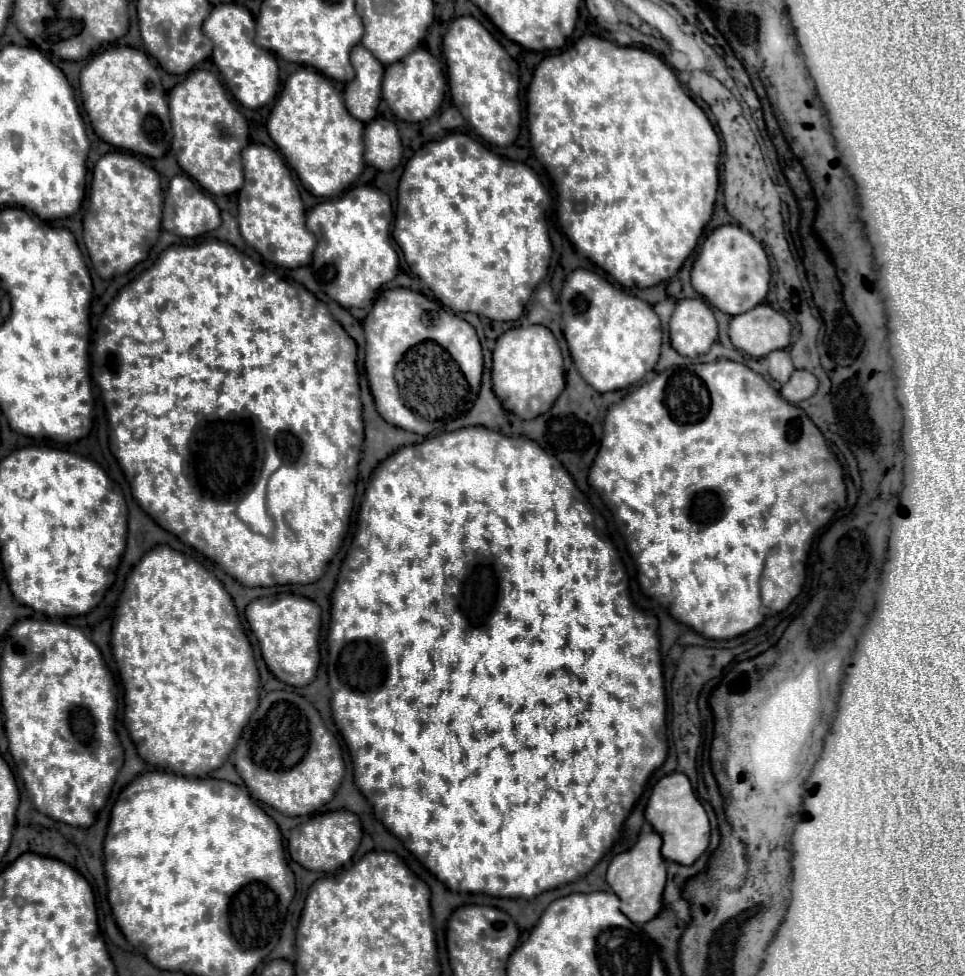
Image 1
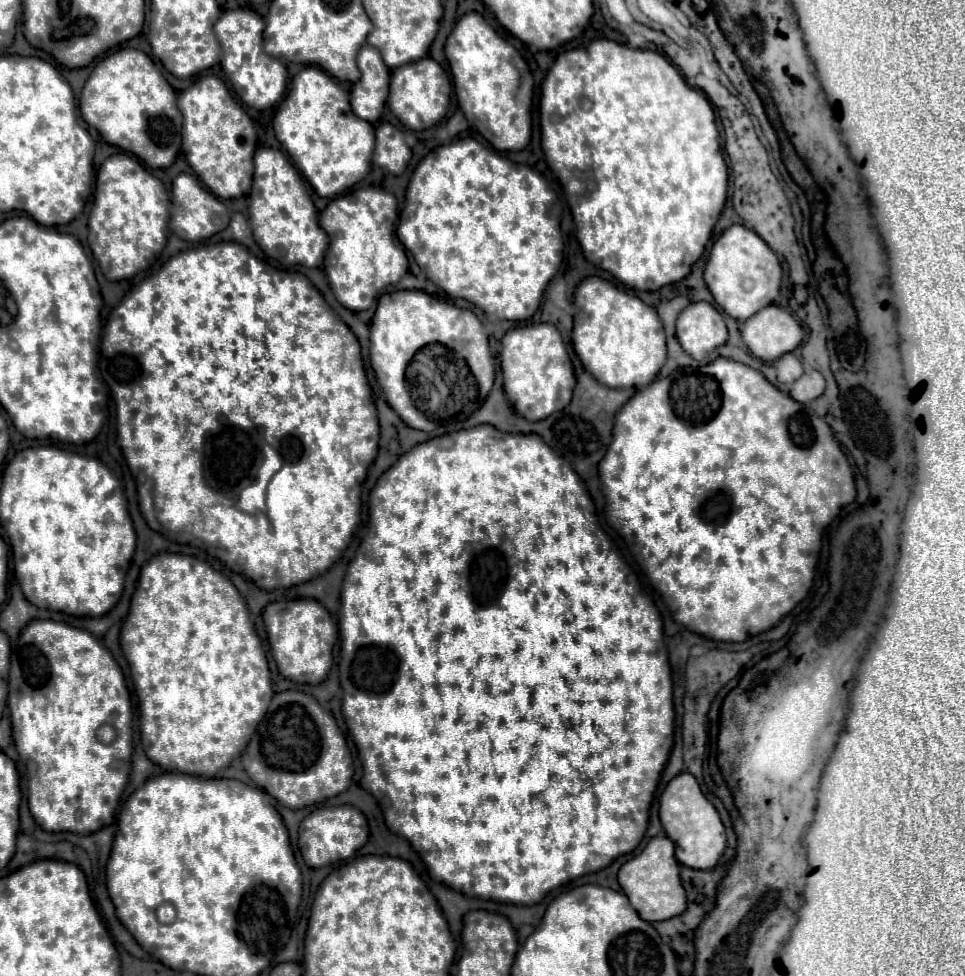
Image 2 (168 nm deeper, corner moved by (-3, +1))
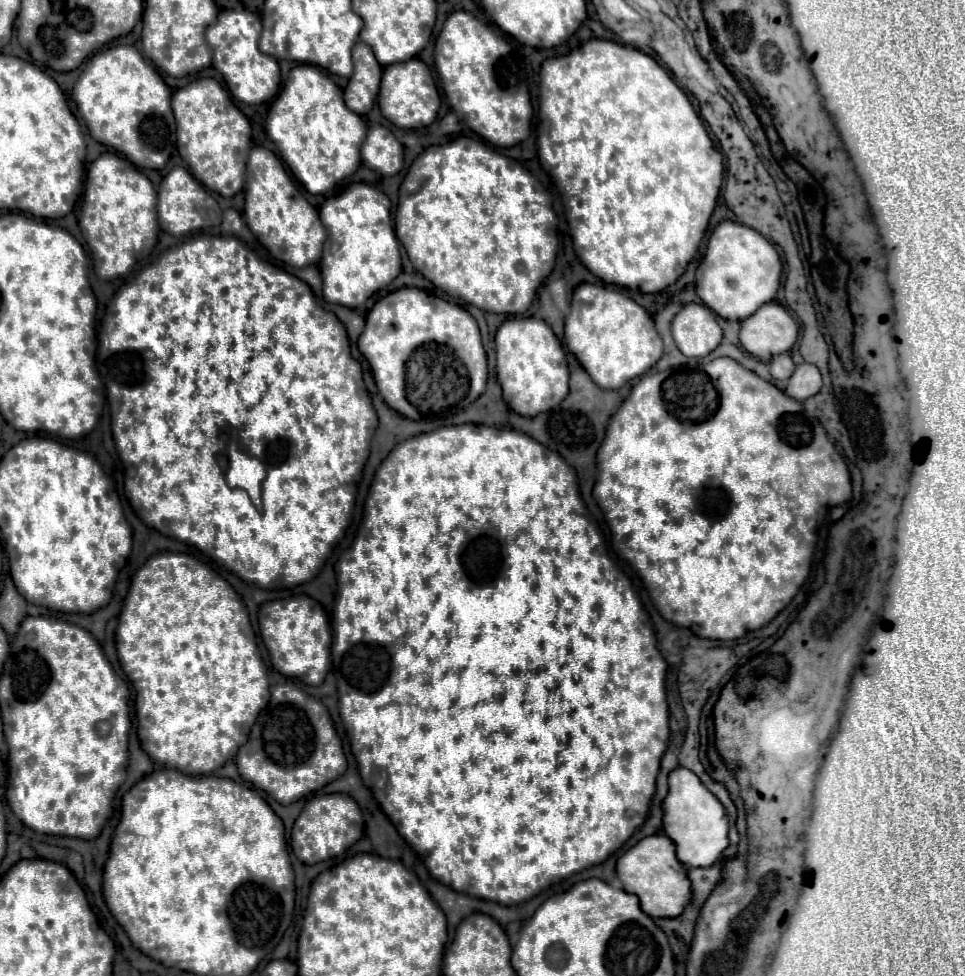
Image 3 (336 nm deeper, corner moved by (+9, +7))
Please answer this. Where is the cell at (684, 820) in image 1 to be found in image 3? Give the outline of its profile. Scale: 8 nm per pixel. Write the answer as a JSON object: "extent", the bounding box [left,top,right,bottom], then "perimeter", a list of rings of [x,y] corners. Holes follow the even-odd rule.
{"extent":[662,768,728,866],"perimeter":[[[674,768],[668,774],[668,794],[662,802],[662,828],[676,846],[676,858],[686,866],[712,866],[728,846],[728,816],[694,772]]]}

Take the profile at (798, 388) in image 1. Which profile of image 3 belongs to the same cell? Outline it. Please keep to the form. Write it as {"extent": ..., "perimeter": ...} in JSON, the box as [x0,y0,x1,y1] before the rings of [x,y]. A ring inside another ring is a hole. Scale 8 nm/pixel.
{"extent":[786,364,822,402],"perimeter":[[[800,364],[796,366],[794,374],[788,378],[788,386],[786,386],[786,394],[798,402],[814,396],[822,386],[822,378],[816,366],[812,364]]]}

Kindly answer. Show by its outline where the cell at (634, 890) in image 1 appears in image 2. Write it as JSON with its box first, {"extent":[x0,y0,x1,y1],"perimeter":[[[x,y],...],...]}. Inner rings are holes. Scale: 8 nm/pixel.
{"extent":[618,836,686,922],"perimeter":[[[668,836],[652,838],[636,858],[628,860],[618,872],[618,882],[630,904],[646,922],[668,920],[686,908],[686,896],[680,884],[680,862],[674,858],[674,844]]]}

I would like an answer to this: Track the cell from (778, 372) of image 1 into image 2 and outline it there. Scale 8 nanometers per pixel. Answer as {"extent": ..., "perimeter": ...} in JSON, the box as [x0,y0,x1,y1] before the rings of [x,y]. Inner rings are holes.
{"extent":[774,354,804,384],"perimeter":[[[784,354],[782,358],[778,358],[774,362],[774,368],[778,372],[778,382],[782,384],[792,384],[804,374],[804,366],[794,354]]]}

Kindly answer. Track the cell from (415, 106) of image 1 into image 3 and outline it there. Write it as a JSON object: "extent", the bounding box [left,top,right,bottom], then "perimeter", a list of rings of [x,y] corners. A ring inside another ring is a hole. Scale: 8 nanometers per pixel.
{"extent":[378,58,440,128],"perimeter":[[[410,58],[408,62],[398,62],[396,66],[386,66],[378,94],[378,106],[382,116],[388,118],[394,126],[420,128],[432,124],[440,108],[440,96],[430,68],[420,58]]]}

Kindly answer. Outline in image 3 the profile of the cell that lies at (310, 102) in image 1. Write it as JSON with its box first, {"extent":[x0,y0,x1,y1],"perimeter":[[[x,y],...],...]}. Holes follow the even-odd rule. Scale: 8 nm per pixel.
{"extent":[266,64,366,194],"perimeter":[[[300,64],[290,70],[290,76],[274,100],[266,132],[276,144],[282,160],[288,164],[294,178],[310,192],[324,194],[342,178],[352,176],[360,166],[360,134],[364,142],[366,122],[344,106],[342,90],[332,78],[312,64]]]}

